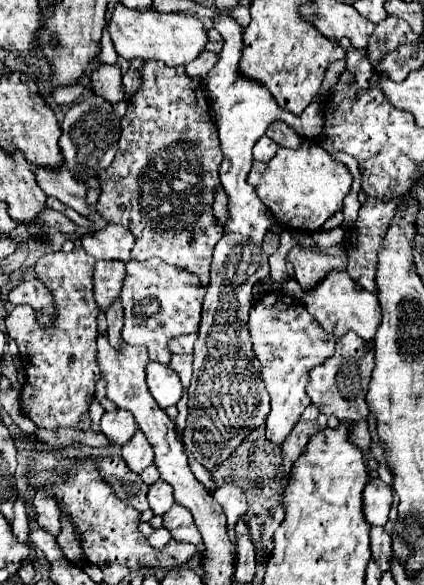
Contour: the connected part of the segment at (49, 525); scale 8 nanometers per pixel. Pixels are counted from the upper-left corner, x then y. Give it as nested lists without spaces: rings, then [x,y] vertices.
[[[45,487],[37,489],[33,497],[33,509],[37,511],[37,519],[41,519],[41,525],[47,531],[53,531],[53,535],[59,533],[59,505],[57,499],[45,493]]]

